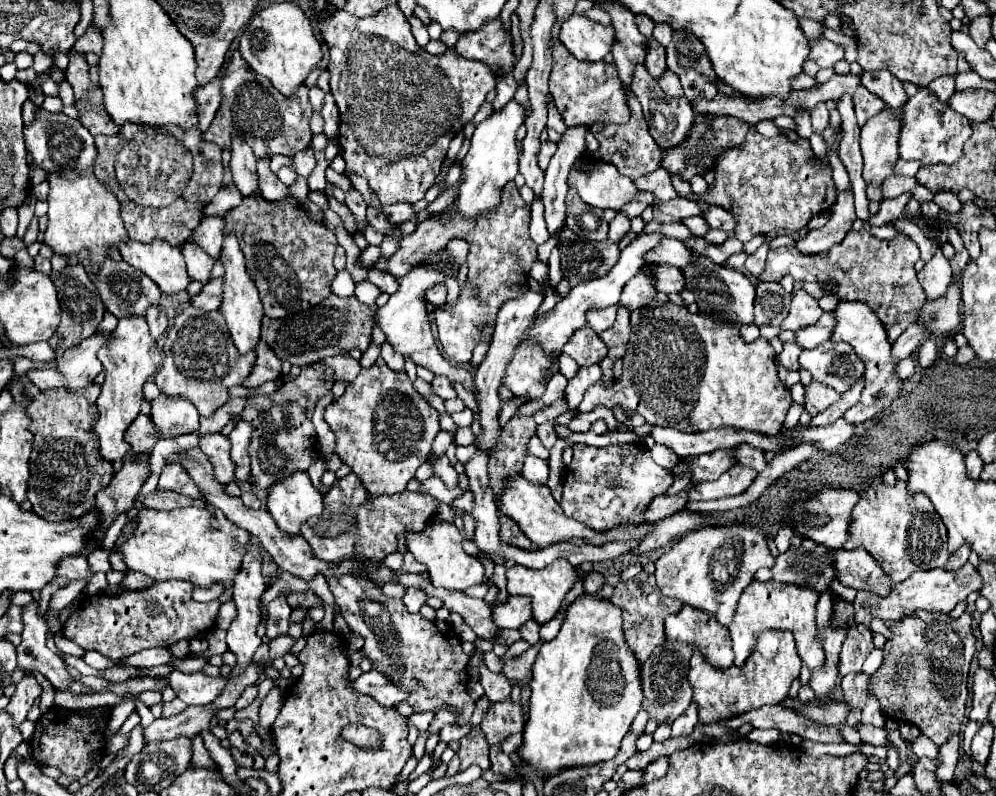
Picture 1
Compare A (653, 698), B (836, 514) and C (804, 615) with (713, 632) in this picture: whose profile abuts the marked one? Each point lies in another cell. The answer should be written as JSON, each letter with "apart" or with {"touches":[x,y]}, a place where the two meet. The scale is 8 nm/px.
{"A":{"touches":[682,642]},"B":"apart","C":{"touches":[731,646]}}

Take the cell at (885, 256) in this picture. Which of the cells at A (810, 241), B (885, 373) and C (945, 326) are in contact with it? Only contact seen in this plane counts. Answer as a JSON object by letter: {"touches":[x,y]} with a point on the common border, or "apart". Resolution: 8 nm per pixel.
{"A":{"touches":[824,251]},"B":{"touches":[873,313]},"C":{"touches":[921,310]}}

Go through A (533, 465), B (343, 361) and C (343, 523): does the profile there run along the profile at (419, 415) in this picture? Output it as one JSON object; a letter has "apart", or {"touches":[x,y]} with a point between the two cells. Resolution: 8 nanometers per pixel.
{"A":"apart","B":{"touches":[355,376]},"C":{"touches":[368,492]}}

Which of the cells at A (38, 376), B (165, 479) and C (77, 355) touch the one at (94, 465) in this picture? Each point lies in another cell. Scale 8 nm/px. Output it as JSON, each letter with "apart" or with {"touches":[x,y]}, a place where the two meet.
{"A":{"touches":[39,388]},"B":"apart","C":{"touches":[79,388]}}

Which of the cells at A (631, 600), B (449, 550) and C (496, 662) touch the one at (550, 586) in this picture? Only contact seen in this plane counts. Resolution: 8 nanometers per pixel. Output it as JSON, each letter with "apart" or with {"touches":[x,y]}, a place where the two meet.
{"A":"apart","B":"apart","C":"apart"}

